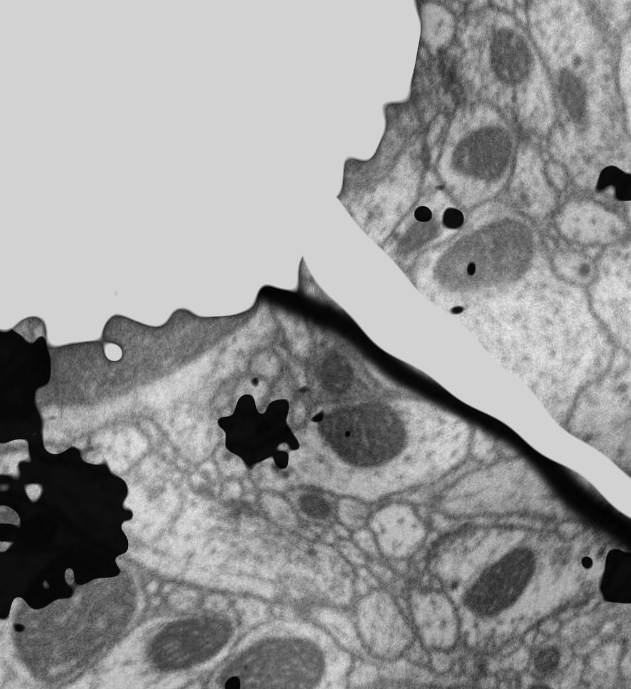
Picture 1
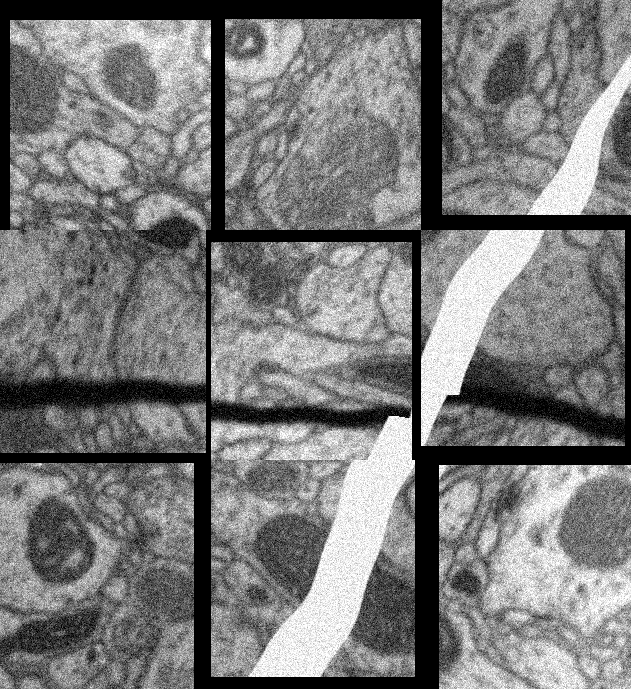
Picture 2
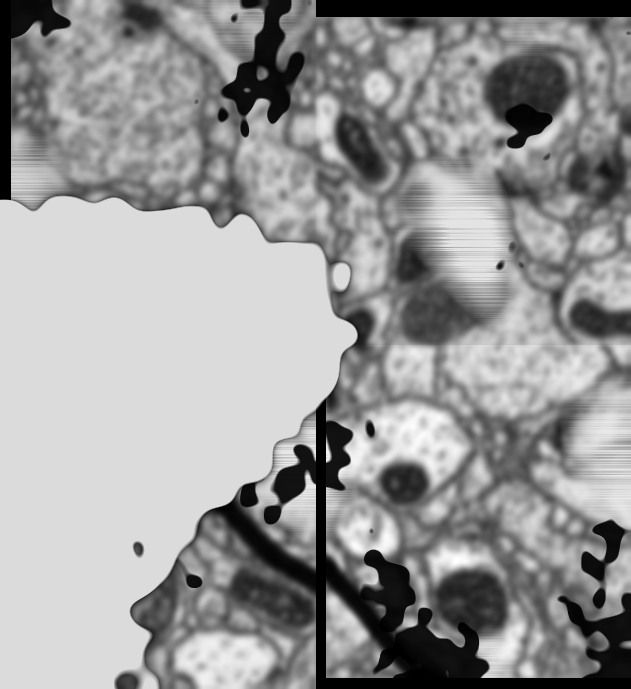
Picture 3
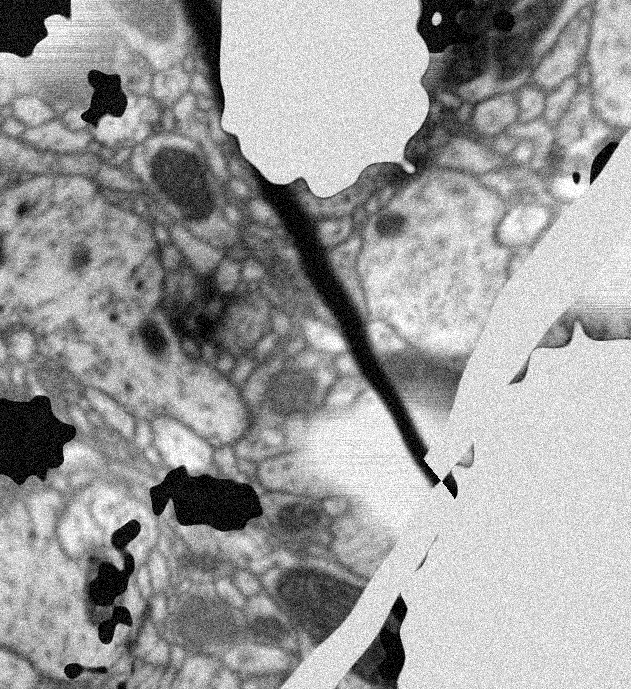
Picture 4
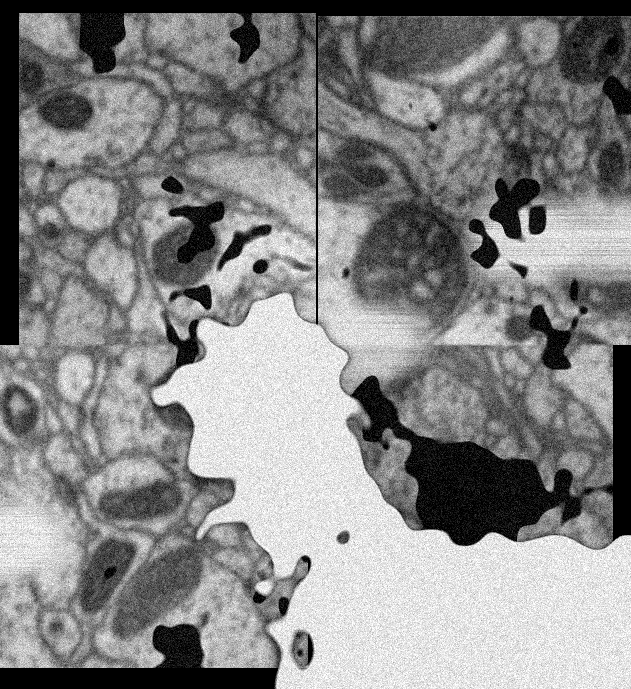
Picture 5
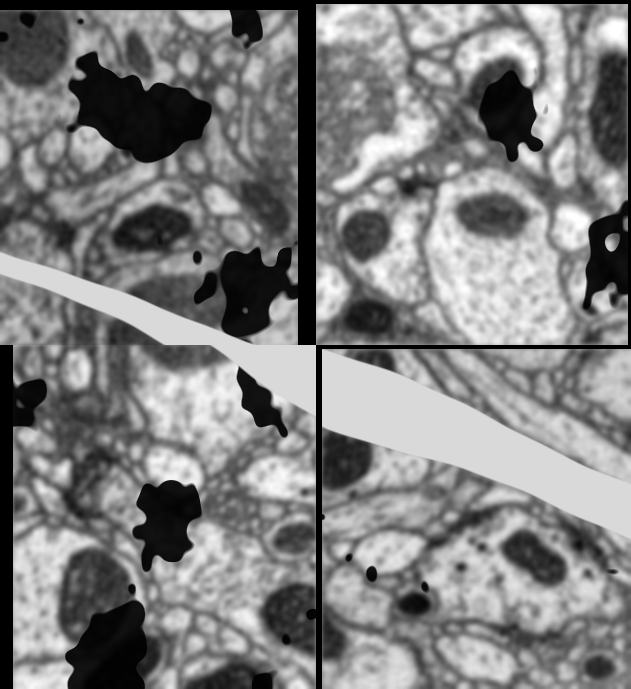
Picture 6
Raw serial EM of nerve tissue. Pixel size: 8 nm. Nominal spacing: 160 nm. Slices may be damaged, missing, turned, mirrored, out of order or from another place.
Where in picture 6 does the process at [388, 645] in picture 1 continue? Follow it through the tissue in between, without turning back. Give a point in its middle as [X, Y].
[366, 606]

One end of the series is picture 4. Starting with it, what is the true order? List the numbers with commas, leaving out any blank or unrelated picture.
4, 2, 6, 1, 5, 3

